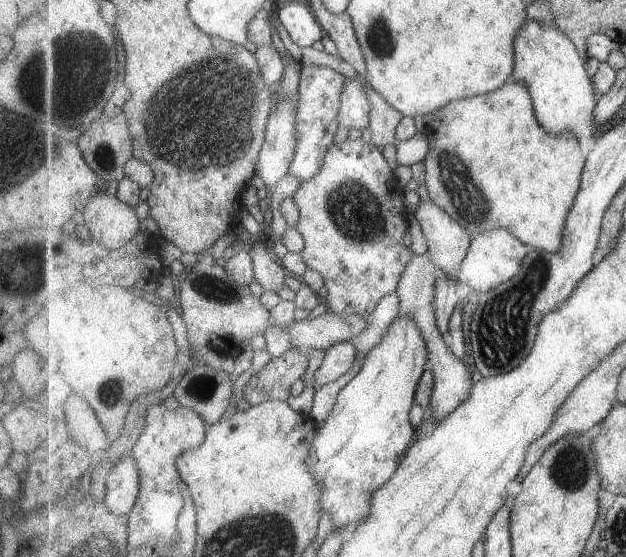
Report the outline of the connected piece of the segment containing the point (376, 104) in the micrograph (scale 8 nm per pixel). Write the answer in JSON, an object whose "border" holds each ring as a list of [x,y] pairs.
{"border":[[[368,83],[367,85],[370,103],[372,103],[369,127],[372,129],[373,144],[382,151],[382,148],[388,144],[395,146],[398,144],[396,127],[405,116],[398,109],[392,107],[382,95],[378,94],[376,89],[373,89]]]}

